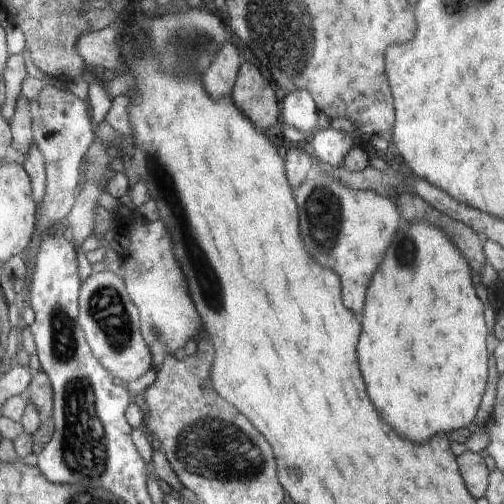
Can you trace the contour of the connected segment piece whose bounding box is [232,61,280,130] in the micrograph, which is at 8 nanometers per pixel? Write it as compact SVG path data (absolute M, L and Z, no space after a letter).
M243 61L239 66L232 98L242 106L242 110L246 110L246 114L250 114L250 118L254 118L254 126L258 126L258 130L270 128L280 116L270 84L250 62L244 64Z

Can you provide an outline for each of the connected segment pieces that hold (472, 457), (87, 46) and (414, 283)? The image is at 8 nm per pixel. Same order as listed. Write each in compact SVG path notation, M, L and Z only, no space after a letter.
M468 449L458 456L457 463L461 466L462 478L466 478L466 486L470 486L470 494L474 494L474 498L484 498L489 483L486 459Z
M106 27L99 31L84 33L77 42L77 53L85 58L88 66L95 69L112 69L116 75L126 70L124 58L120 53L116 30Z
M401 216L402 230L398 230L398 238L394 238L386 262L382 262L382 270L374 274L374 286L370 286L370 298L366 298L358 358L362 358L362 374L370 382L370 398L378 402L378 410L386 414L386 422L402 438L426 444L434 434L468 427L474 420L488 380L488 330L464 256L438 228L422 222L410 224Z

